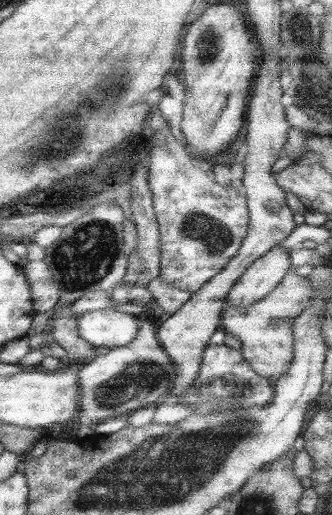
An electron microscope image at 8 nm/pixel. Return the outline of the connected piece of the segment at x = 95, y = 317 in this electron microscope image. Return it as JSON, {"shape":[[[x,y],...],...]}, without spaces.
{"shape":[[[115,309],[90,311],[75,319],[78,337],[92,347],[115,348],[128,344],[136,330],[139,318]]]}

